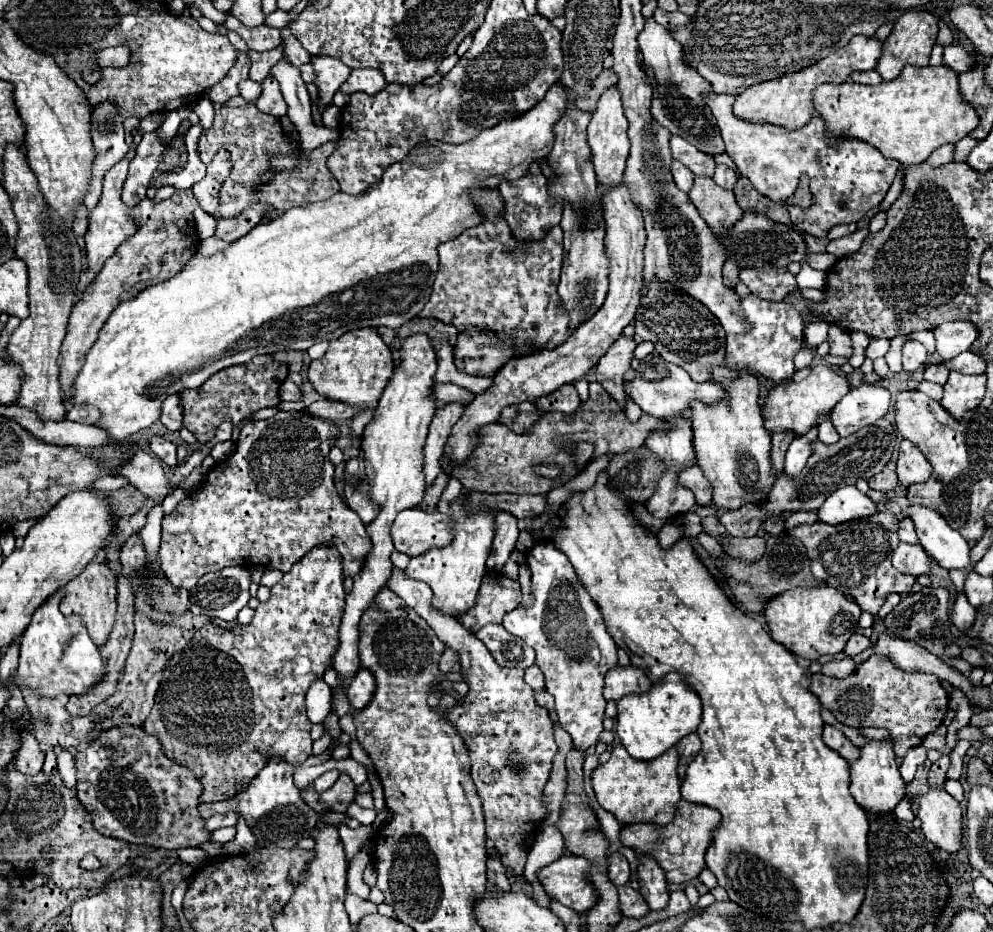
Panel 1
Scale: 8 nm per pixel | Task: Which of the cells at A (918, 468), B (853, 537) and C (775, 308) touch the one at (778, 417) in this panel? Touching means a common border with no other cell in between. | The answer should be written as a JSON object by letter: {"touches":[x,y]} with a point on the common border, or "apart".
{"A":"apart","B":"apart","C":{"touches":[782,383]}}

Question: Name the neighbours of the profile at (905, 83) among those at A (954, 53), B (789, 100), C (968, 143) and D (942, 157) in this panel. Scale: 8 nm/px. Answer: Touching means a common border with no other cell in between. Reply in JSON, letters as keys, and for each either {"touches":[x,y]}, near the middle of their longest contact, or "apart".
{"A":{"touches":[950,67]},"B":{"touches":[816,88]},"C":{"touches":[962,137]},"D":{"touches":[939,147]}}

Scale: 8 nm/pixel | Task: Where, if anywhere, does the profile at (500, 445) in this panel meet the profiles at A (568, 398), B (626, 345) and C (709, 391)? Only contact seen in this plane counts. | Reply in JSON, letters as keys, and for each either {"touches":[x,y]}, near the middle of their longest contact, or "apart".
{"A":{"touches":[562,414]},"B":{"touches":[609,394]},"C":{"touches":[657,417]}}

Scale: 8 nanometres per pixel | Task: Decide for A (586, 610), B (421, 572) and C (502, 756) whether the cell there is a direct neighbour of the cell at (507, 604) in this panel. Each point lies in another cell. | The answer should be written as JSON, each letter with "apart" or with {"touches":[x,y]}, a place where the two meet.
{"A":{"touches":[509,612]},"B":{"touches":[476,596]},"C":{"touches":[463,626]}}

